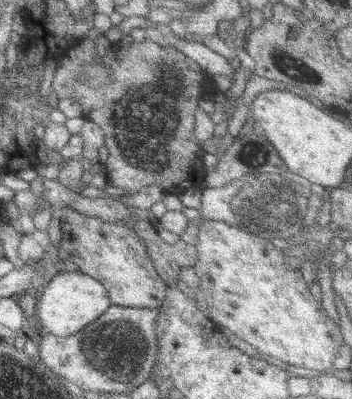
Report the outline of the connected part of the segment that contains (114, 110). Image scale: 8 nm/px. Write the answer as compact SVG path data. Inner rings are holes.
M83 36L58 59L52 92L58 99L77 99L83 113L82 118L102 128L105 146L109 151L105 161L108 184L124 189L125 195L133 195L146 186L158 184L164 193L178 196L185 190L202 187L207 175L202 161L205 152L198 151L199 147L193 140L195 109L199 107L198 101L202 95L208 93L204 81L204 69L172 45L160 47L145 39L142 42L134 41L128 48L114 44L104 56L99 56L93 54L92 41ZM91 57L99 65L105 65L111 75L110 81L100 89L86 86L77 78L83 73L83 63Z

